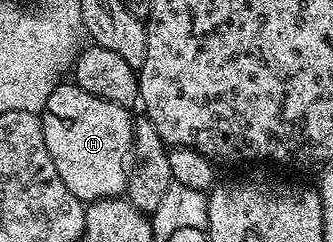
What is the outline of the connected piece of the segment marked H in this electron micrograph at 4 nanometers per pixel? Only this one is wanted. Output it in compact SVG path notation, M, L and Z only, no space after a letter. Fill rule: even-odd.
M63 81L47 97L47 105L40 111L43 141L47 145L47 153L51 153L51 161L55 161L55 169L59 169L59 177L63 177L63 185L75 193L82 203L88 205L97 199L112 199L120 196L127 185L129 164L133 153L133 125L135 122L130 108L120 107L111 101L103 101L91 93L87 93L72 81Z

